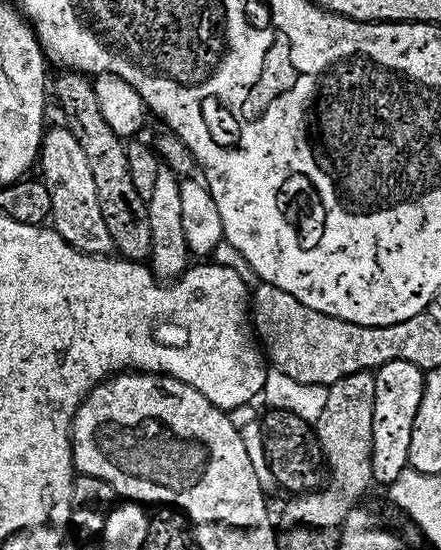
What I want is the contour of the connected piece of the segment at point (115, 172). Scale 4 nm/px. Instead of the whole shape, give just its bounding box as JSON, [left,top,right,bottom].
[52,70,152,262]

